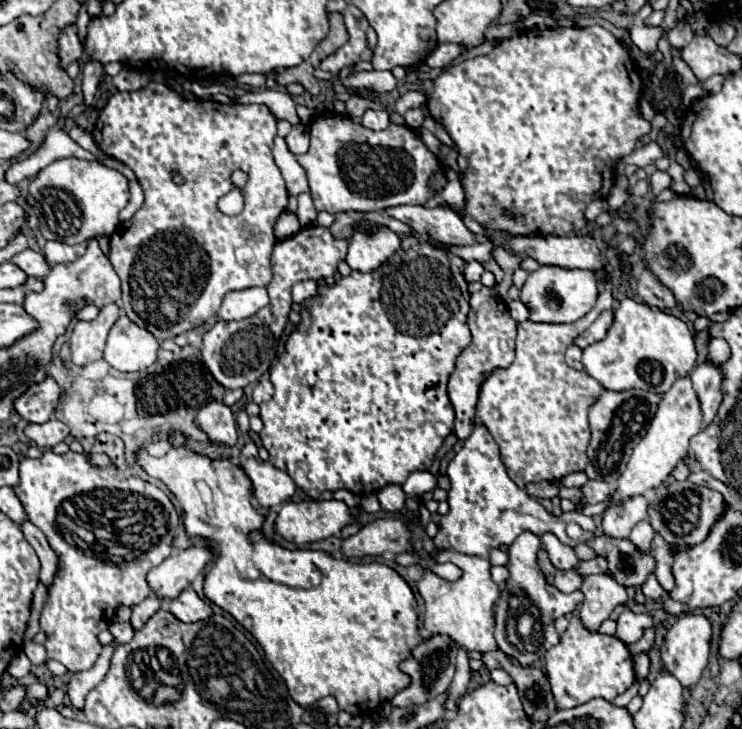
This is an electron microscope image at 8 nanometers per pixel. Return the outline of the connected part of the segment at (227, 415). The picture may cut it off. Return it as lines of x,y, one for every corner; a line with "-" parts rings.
211,402
203,406
197,414
197,424
207,432
207,436
219,444
237,444
235,414
223,402

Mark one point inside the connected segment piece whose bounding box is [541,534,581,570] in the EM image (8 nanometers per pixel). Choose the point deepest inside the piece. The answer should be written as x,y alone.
564,558

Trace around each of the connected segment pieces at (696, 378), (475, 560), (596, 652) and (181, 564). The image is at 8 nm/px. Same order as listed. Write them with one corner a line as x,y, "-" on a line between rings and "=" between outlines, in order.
701,362
691,374
691,380
695,384
695,390
699,394
701,400
701,410
703,410
703,422
709,424
715,418
715,412
721,404
723,392
721,392
721,384
723,384
723,370
721,364
713,364
713,362
=
435,548
429,554
429,558
435,560
437,564
453,562
455,566
459,566
463,570
463,576
455,582
449,582
449,580
443,580
441,576
437,576
429,568
423,570
421,580
417,582
417,590
419,590
421,598
425,600
423,626
431,634
451,636
467,652
495,650
497,644
495,644
495,638
493,638
493,630
495,630
495,612
493,612
493,608
495,608
495,602
499,600
501,592
499,592
499,586
491,578
489,558
467,556
467,554
459,554
455,550
439,550
439,548
=
577,614
571,616
567,632
561,634
561,642
545,654
545,670
557,708
573,708
593,698
611,700
637,680
633,656
627,646
615,636
589,632
=
189,548
183,552
173,550
167,560
147,572
145,580
157,598
175,600
209,560
211,552
205,548

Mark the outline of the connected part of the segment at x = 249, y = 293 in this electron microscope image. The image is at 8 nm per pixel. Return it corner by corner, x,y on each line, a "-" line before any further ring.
265,288
235,290
235,292
227,292
217,316
219,320
243,320
247,316
253,316
257,310
261,310
267,304
269,304
269,296

